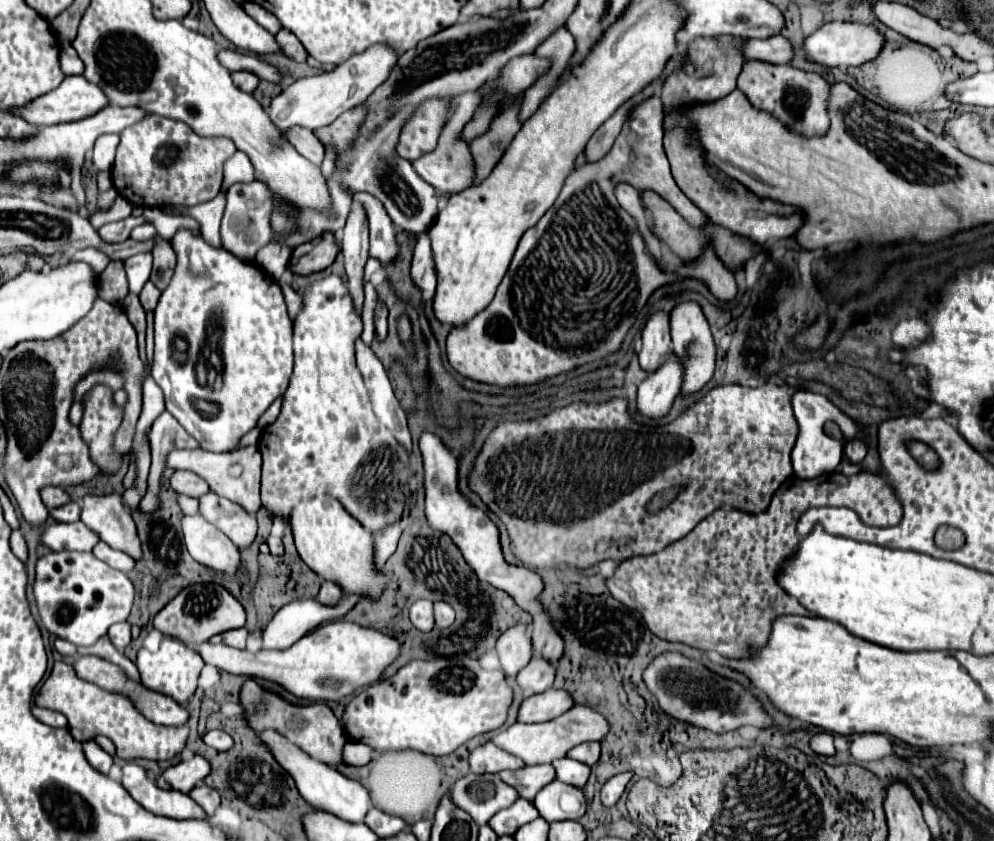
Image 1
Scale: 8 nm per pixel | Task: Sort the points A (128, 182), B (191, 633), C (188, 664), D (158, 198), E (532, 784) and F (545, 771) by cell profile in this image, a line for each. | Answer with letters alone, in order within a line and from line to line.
A D
B
C
E F

